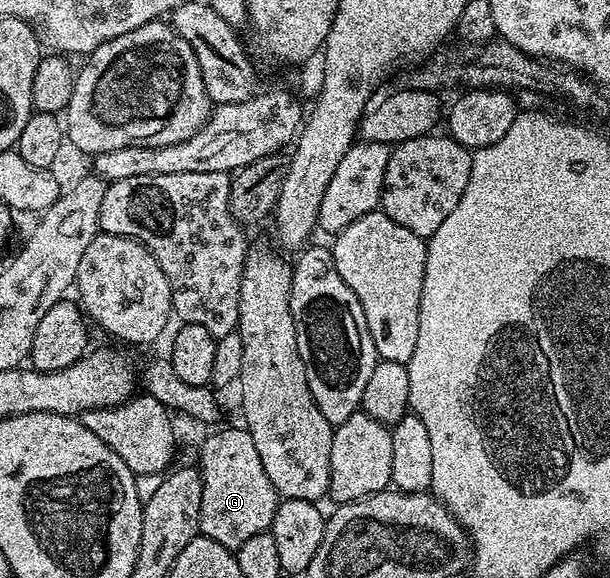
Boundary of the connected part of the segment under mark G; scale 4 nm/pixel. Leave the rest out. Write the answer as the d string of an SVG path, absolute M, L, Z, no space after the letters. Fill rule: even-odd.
M218 430L208 435L202 442L196 465L202 472L204 488L198 521L202 536L237 552L244 540L269 531L280 499L272 488L272 480L268 480L268 472L264 472L264 464L260 464L260 452L256 452L256 444L252 444L247 430Z

